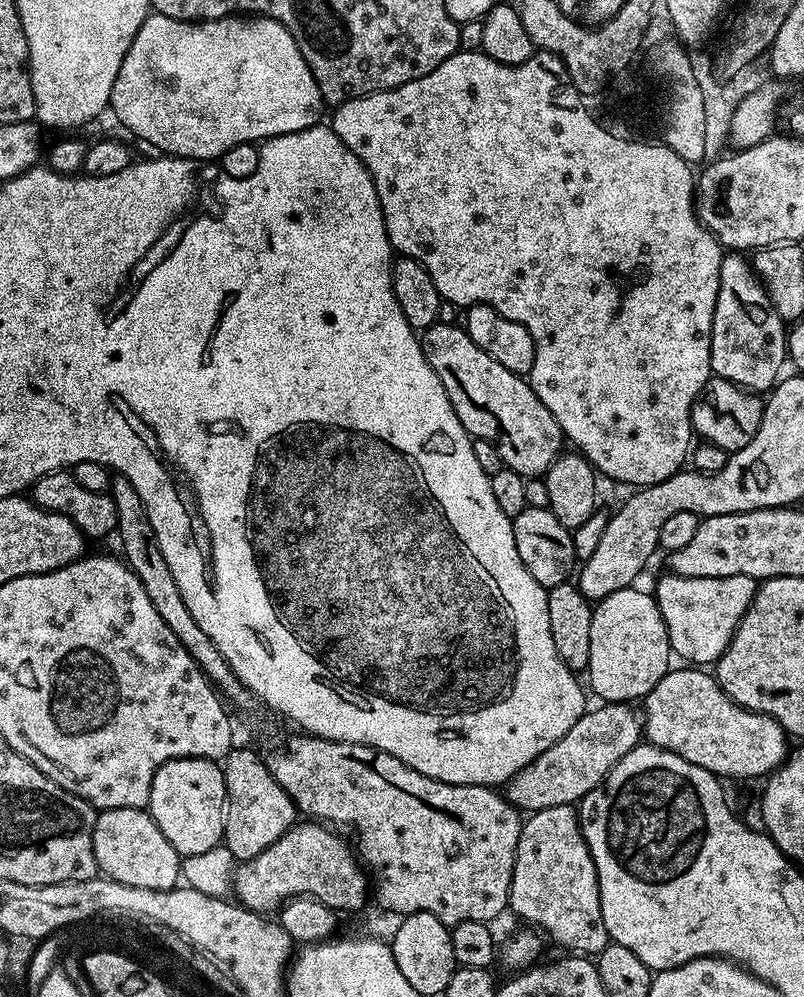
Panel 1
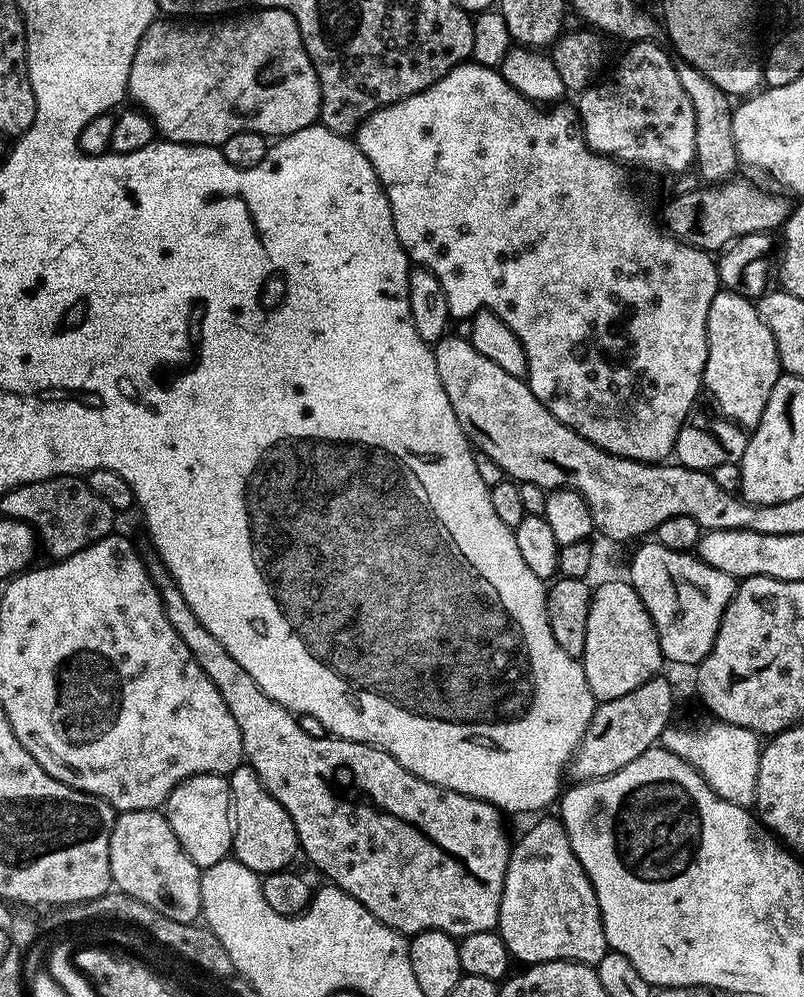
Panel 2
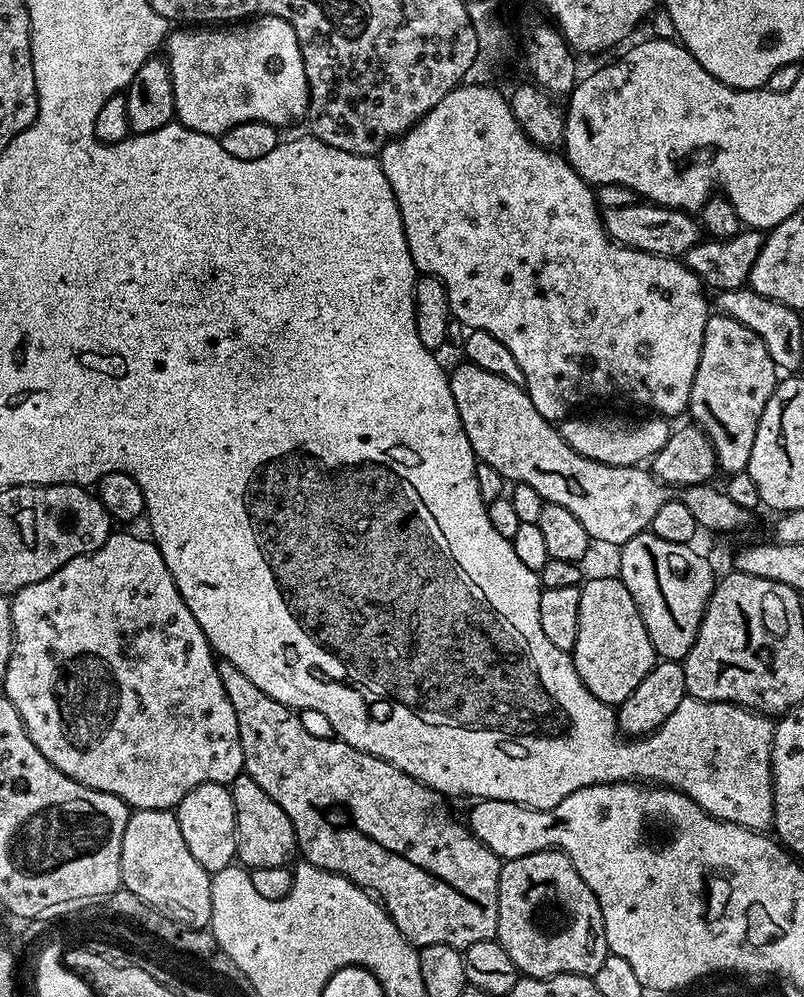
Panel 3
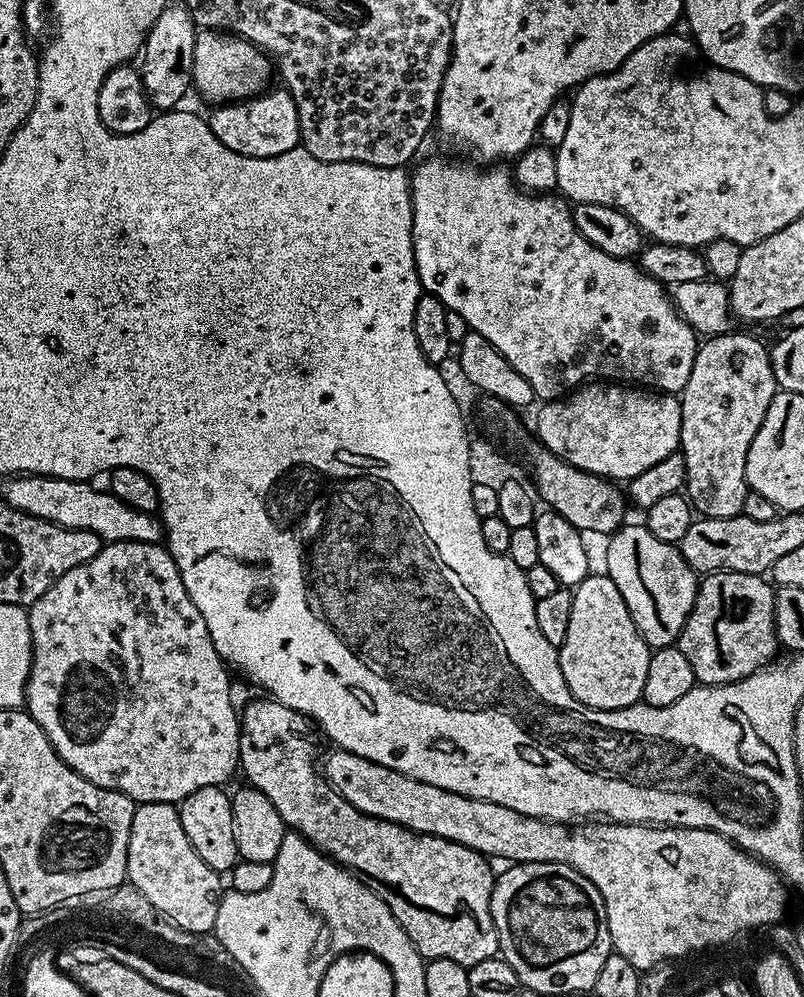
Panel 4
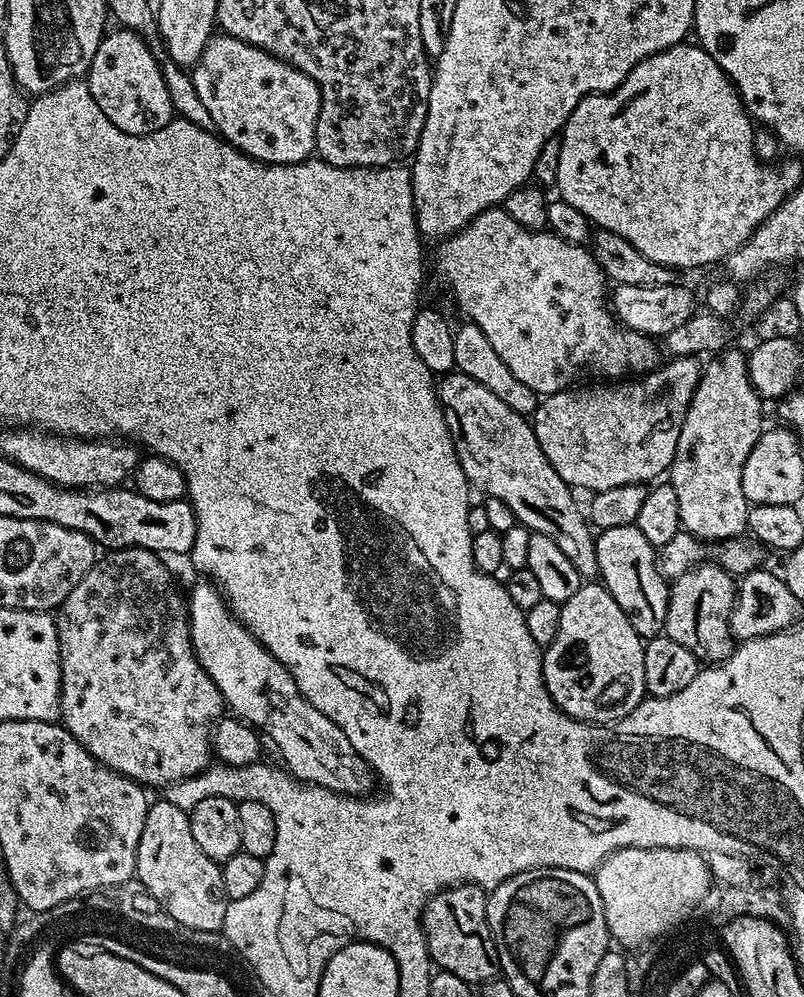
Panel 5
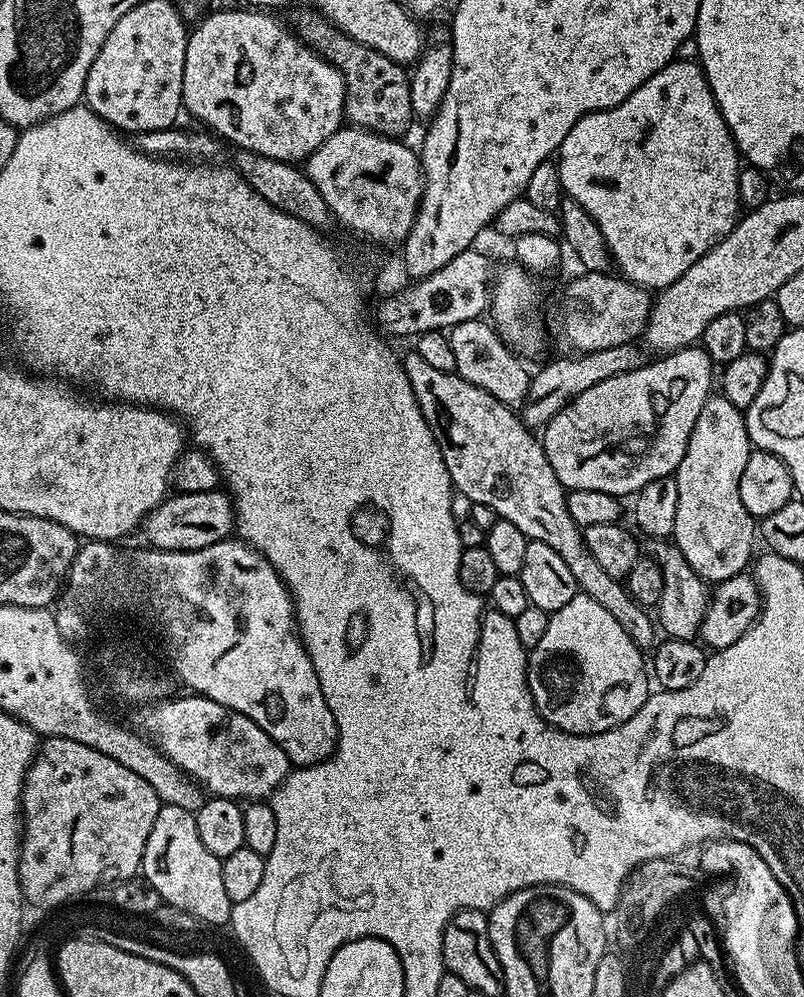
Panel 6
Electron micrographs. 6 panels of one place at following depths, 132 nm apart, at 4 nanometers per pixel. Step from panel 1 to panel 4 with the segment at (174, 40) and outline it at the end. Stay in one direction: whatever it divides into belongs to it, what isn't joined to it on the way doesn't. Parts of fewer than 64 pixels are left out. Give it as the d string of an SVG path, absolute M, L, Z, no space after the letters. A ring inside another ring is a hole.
M223 30L197 31L192 63L192 88L200 91L201 98L209 100L209 105L219 106L237 100L250 100L254 96L261 95L269 87L268 79L271 76L274 76L274 65L268 53L263 52L256 44Z

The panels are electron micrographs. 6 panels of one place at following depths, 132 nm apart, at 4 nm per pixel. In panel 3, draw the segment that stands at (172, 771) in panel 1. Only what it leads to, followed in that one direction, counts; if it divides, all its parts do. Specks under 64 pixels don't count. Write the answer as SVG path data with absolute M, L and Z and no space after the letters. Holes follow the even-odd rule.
M225 785L194 786L194 790L182 797L174 811L178 818L178 830L182 830L182 838L186 838L186 846L190 849L190 854L194 854L198 866L205 868L210 874L233 867L236 860L234 798Z

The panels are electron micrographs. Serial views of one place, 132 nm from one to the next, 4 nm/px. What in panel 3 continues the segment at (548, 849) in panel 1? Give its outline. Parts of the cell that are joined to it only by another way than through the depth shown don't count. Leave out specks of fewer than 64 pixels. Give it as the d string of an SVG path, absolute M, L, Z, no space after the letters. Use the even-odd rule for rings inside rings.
M559 850L526 854L526 858L514 858L501 863L496 939L506 950L506 954L510 954L510 962L514 962L520 973L525 977L536 976L539 980L558 974L595 977L598 966L602 966L602 962L606 962L610 954L598 898L592 893L590 886L582 882L570 858Z

